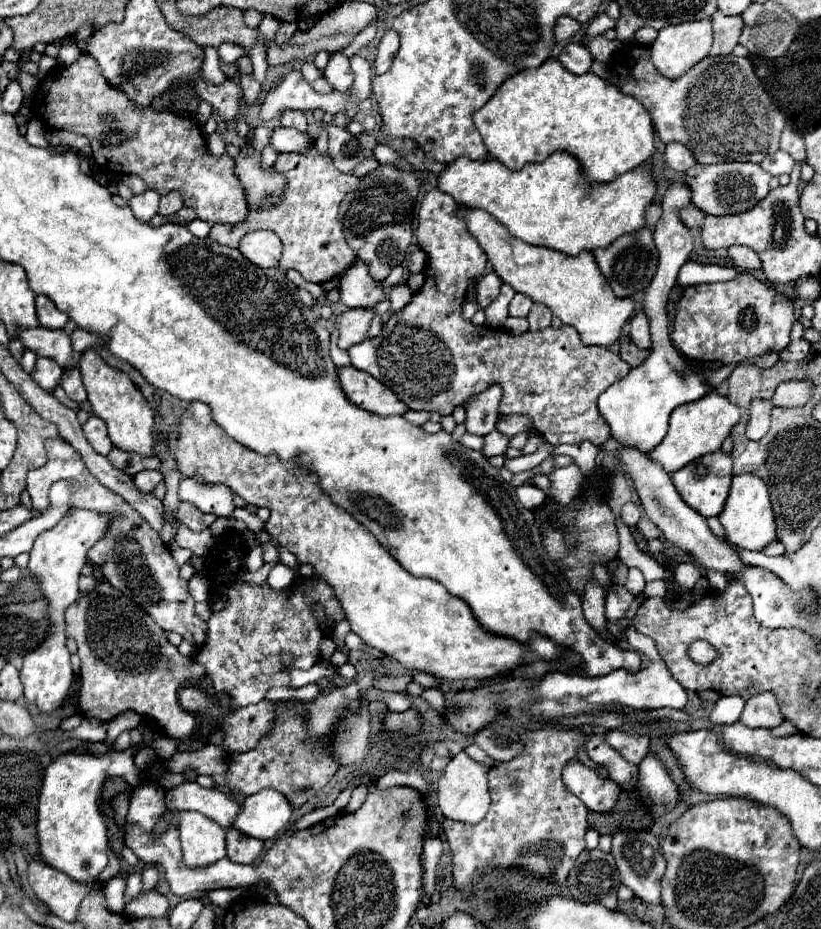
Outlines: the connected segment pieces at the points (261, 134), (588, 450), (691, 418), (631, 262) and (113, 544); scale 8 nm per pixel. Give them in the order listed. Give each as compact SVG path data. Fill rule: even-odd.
M258 126L254 130L251 144L246 144L241 147L242 152L249 152L251 150L263 150L268 145L269 139L272 135L272 130L263 126Z
M581 442L571 446L557 446L555 454L567 454L573 458L573 462L581 468L585 476L589 476L595 470L595 456L599 454L599 446L593 446L593 442Z
M713 390L707 396L703 396L701 400L683 404L673 410L667 436L663 438L663 442L659 446L655 446L649 452L649 456L655 462L659 462L669 474L673 474L693 460L697 460L709 452L721 450L723 440L729 436L731 428L739 422L739 418L741 418L741 408L733 406L725 396L721 396Z
M653 202L645 212L645 220L647 220L645 228L617 238L609 248L593 252L595 262L597 262L599 270L603 272L603 276L607 278L607 282L613 286L615 296L619 296L619 298L633 296L637 292L643 292L649 286L649 282L657 270L657 248L653 242L653 230L655 230L659 216L661 216L661 204Z
M55 438L47 440L47 452L47 464L37 470L31 470L27 476L27 492L33 500L33 508L45 510L45 506L49 506L47 494L53 482L73 482L73 498L69 500L69 510L89 508L99 514L111 516L109 530L89 550L89 560L101 568L105 580L109 580L113 588L139 602L163 630L179 632L183 640L201 646L207 638L207 624L193 610L195 600L189 594L189 580L183 580L179 576L179 566L171 556L169 546L161 542L159 534L149 526L149 522L145 522L145 518L141 518L141 514L137 514L137 510L133 510L119 494L107 490L105 486L101 486L101 482L97 482L97 478L93 478L93 474L89 474L83 458L77 454L77 450L73 450L73 446ZM135 560L141 560L137 568L133 566Z

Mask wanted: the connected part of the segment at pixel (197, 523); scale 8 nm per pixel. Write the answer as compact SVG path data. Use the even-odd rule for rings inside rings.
M181 502L177 508L177 520L183 522L185 526L189 526L189 530L193 532L201 532L203 528L211 526L215 522L217 516L213 514L203 514L199 512L195 506L191 506L189 502Z

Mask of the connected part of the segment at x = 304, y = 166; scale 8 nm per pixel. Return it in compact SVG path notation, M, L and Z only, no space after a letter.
M315 146L307 154L281 154L275 170L287 176L285 198L275 208L249 212L247 220L237 226L213 226L209 238L217 244L237 248L237 230L273 230L283 242L283 258L279 268L297 270L305 280L323 284L341 276L355 260L355 252L347 246L343 225L339 219L341 200L353 190L359 180L353 174L341 174L329 156L321 156Z

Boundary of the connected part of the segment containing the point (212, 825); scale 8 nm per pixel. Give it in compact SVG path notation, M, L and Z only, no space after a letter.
M179 812L183 862L189 868L211 866L225 858L225 828L197 812Z

